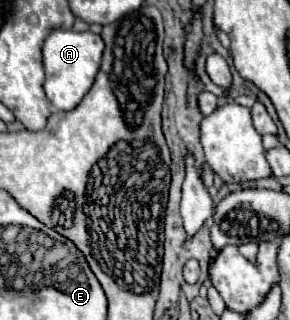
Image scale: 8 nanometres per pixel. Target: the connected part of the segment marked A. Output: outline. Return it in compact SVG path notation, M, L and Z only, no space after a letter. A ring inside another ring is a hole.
M55 29L43 45L43 63L45 63L45 93L49 101L63 111L75 109L81 99L91 89L95 75L101 67L103 55L103 39L91 31L71 31L71 29Z

